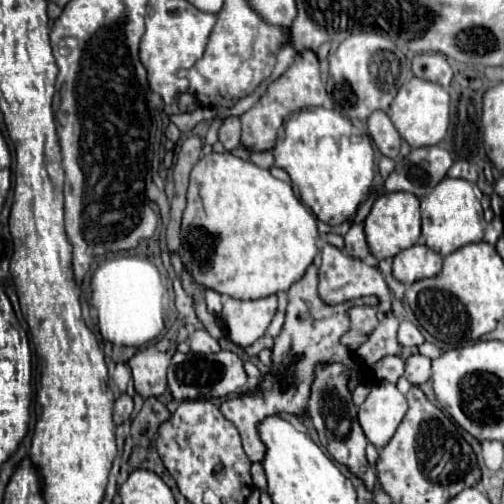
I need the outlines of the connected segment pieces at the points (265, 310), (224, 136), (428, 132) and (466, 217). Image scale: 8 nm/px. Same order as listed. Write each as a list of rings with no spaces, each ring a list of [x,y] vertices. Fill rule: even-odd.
[[[276,295],[254,299],[254,301],[242,301],[242,299],[228,297],[224,301],[220,319],[228,327],[230,341],[240,347],[248,347],[266,333],[276,313],[276,307],[278,307]]]
[[[238,117],[226,119],[226,121],[222,123],[220,131],[218,131],[218,137],[220,137],[222,145],[224,145],[228,151],[240,147],[240,145],[242,145],[242,143],[240,143],[240,119],[238,119]]]
[[[412,77],[408,83],[404,83],[398,89],[388,115],[394,127],[398,129],[400,137],[406,139],[412,147],[428,147],[428,145],[438,145],[446,137],[448,107],[450,107],[450,95],[442,85]]]
[[[444,177],[436,189],[422,199],[422,237],[426,247],[436,251],[438,255],[446,257],[456,249],[478,243],[484,239],[486,221],[481,205],[483,193],[475,183],[466,179],[450,179]]]

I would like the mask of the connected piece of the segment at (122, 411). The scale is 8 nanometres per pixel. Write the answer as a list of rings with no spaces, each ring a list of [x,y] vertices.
[[[122,393],[118,399],[116,399],[116,405],[114,405],[114,423],[120,425],[122,421],[130,419],[132,415],[132,407],[134,407],[134,401],[128,393]]]

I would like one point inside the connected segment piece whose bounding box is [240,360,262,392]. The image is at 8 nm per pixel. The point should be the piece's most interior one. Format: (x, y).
(252, 371)

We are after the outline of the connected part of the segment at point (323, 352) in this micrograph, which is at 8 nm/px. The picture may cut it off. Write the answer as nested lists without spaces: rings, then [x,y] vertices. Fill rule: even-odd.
[[[312,263],[304,277],[296,281],[288,289],[288,309],[286,309],[286,323],[282,333],[276,337],[274,349],[272,349],[272,367],[270,375],[264,377],[260,391],[254,395],[242,395],[234,399],[226,399],[220,409],[226,419],[230,419],[236,429],[240,431],[244,451],[250,461],[262,461],[264,457],[264,443],[260,441],[256,433],[256,425],[272,415],[272,413],[282,413],[288,411],[292,415],[306,415],[306,403],[308,403],[308,393],[312,385],[312,373],[316,363],[332,363],[340,361],[350,367],[350,389],[354,389],[362,377],[364,377],[364,367],[356,361],[356,355],[348,351],[342,343],[340,337],[348,331],[350,319],[348,319],[348,309],[354,305],[378,305],[378,297],[360,297],[356,301],[346,301],[344,305],[324,305],[318,297],[318,265]]]

